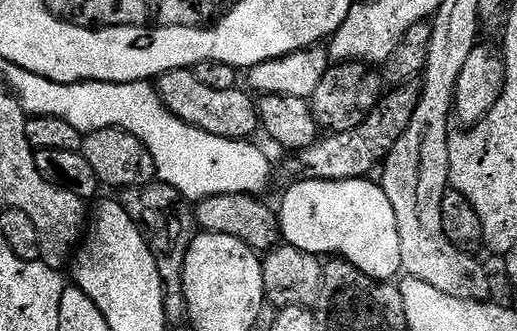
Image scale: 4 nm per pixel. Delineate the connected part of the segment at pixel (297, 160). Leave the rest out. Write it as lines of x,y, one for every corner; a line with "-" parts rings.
406,85
386,90
381,100
371,109
362,123
350,131
326,134
310,147
296,152
289,163
291,170
301,179
322,179
323,181
347,181
372,176
384,164
385,158
395,149
399,137
407,133
415,105
421,100
421,89
417,85

